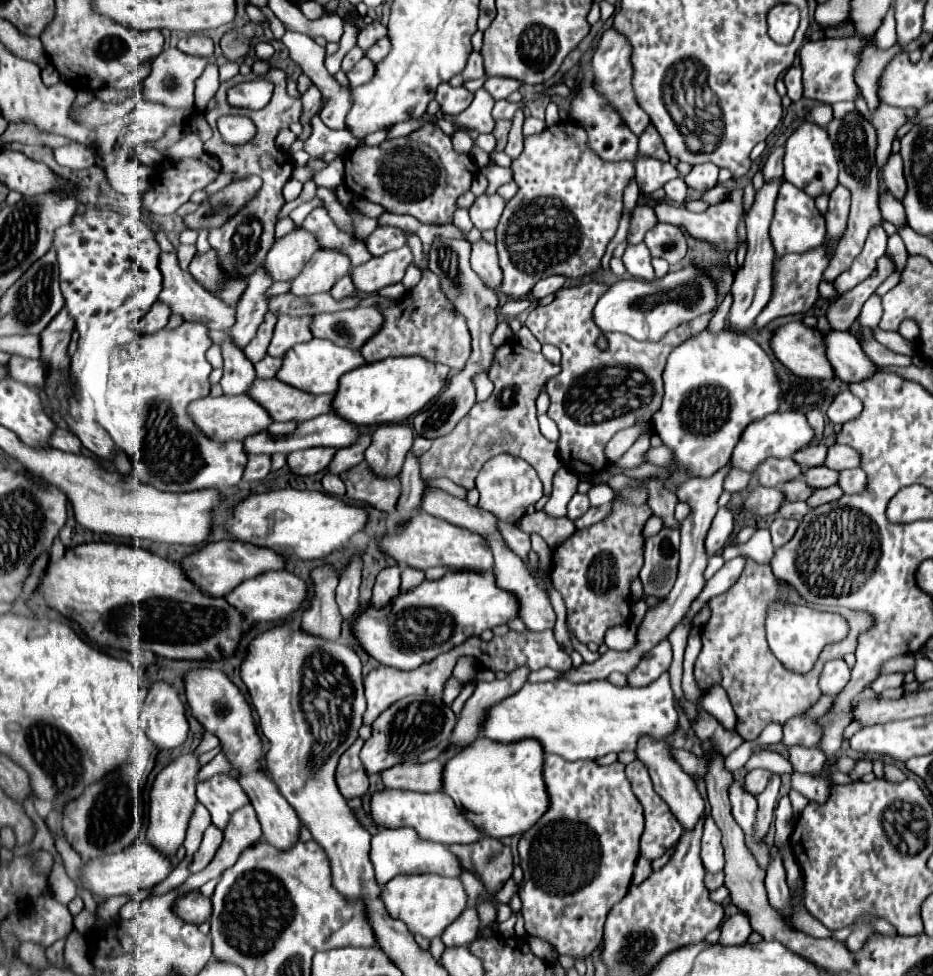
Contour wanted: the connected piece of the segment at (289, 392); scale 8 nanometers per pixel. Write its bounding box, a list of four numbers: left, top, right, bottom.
[249,380,333,424]

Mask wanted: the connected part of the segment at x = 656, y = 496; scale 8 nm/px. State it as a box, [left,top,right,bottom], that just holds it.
[643,478,679,528]

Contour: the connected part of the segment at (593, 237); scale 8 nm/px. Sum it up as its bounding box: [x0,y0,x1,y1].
[495,120,633,298]

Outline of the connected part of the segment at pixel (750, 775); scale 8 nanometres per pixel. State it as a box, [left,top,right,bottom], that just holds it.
[743,770,771,796]

